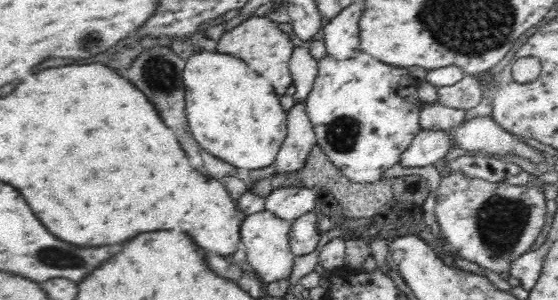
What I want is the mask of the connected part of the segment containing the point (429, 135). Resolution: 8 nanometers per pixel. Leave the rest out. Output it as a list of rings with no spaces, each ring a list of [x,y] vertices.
[[[419,130],[407,151],[401,155],[401,165],[409,167],[433,164],[449,153],[453,145],[451,131]]]

